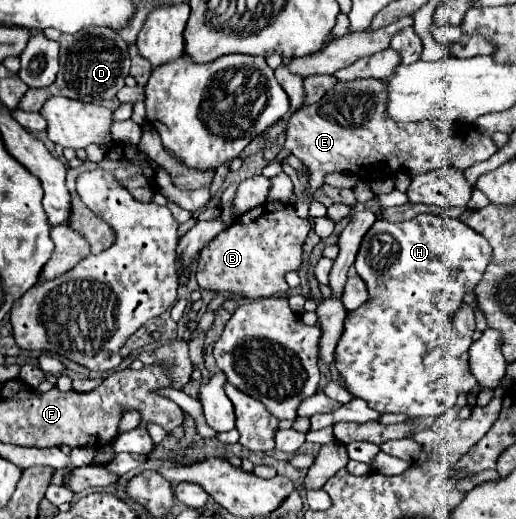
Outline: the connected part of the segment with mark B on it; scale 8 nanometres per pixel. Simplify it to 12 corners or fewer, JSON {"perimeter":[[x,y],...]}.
{"perimeter":[[266,202],[202,248],[196,278],[250,300],[288,292],[310,220]]}

